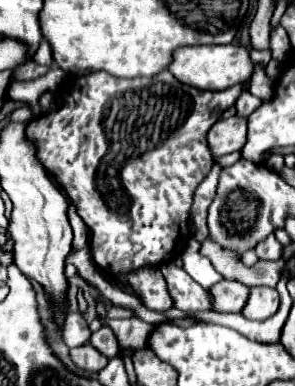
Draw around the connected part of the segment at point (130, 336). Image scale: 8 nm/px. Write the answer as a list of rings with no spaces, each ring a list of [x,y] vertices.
[[[97,298],[97,314],[117,336],[117,342],[119,342],[117,358],[123,358],[125,350],[139,350],[139,348],[147,346],[147,338],[153,328],[151,324],[147,324],[139,318],[107,320],[107,308],[105,308],[103,300],[99,300],[99,298]]]

